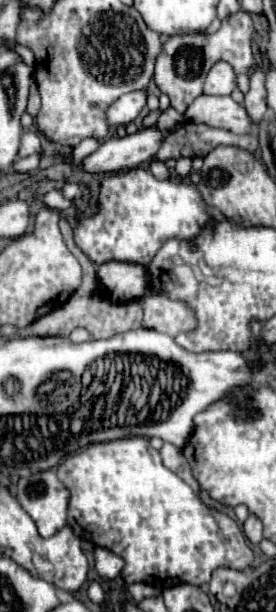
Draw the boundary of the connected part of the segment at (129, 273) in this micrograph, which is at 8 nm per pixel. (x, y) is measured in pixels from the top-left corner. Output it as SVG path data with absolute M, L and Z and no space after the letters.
M106 262L98 268L100 284L116 302L140 300L148 290L148 272L140 264Z

